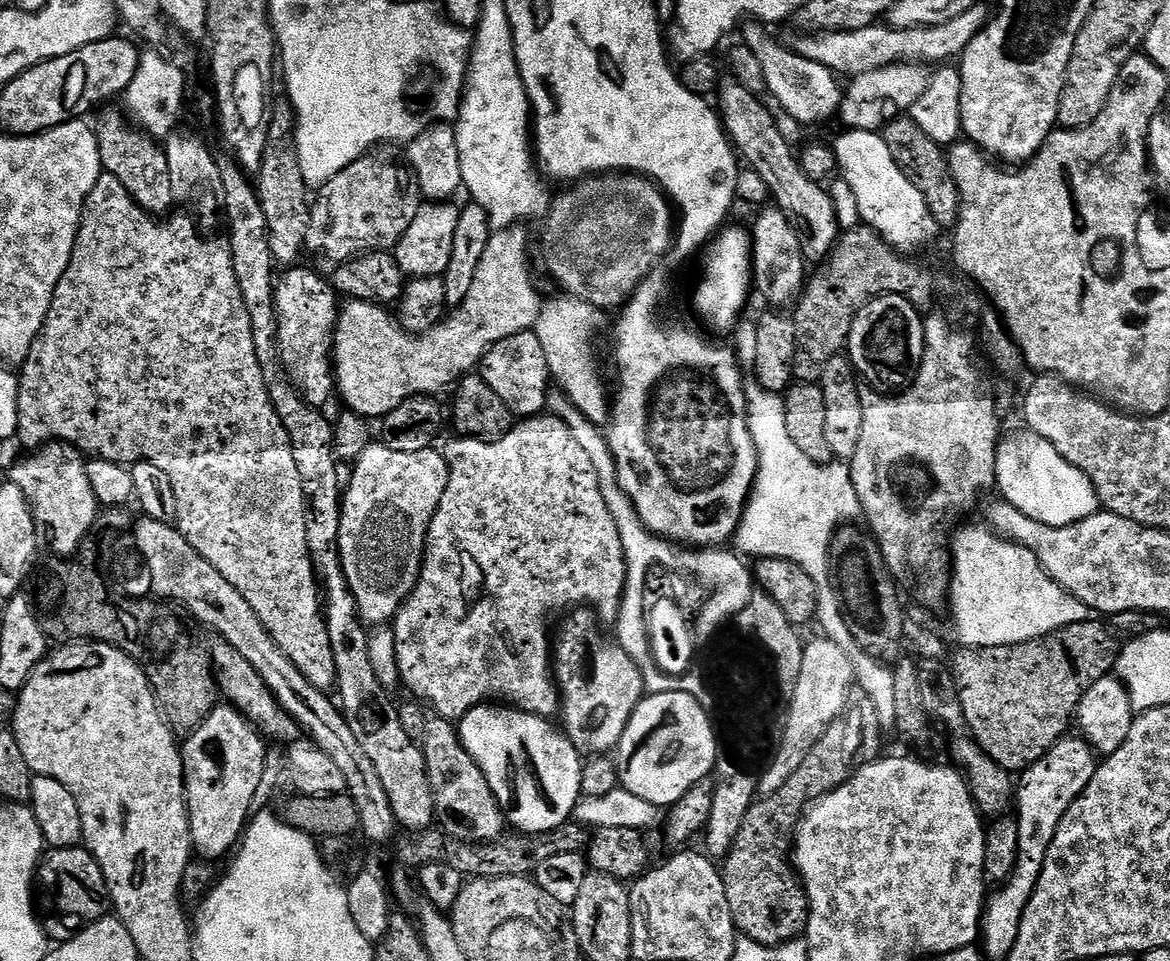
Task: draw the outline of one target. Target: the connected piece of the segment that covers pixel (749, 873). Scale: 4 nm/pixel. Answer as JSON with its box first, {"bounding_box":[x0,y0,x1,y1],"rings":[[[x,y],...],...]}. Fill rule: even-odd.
{"bounding_box":[723,703,882,944],"rings":[[[863,703],[855,704],[843,718],[829,723],[806,762],[790,774],[790,782],[750,806],[734,846],[723,857],[726,902],[730,902],[732,921],[747,939],[759,944],[787,944],[797,939],[808,923],[808,895],[789,853],[787,856],[784,851],[789,851],[790,837],[809,805],[842,787],[863,760],[877,759],[882,725],[870,718]]]}

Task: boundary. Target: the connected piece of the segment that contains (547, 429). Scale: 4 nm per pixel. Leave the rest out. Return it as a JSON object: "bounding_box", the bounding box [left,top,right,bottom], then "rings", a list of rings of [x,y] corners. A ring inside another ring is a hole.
{"bounding_box":[398,414,627,722],"rings":[[[541,414],[531,418],[524,418],[519,421],[512,429],[505,434],[502,438],[497,440],[474,440],[471,438],[456,438],[460,440],[452,440],[448,444],[448,449],[443,449],[442,455],[448,461],[448,485],[442,494],[442,502],[438,506],[438,510],[434,514],[434,518],[428,527],[428,543],[424,549],[424,564],[420,567],[420,581],[416,584],[416,588],[409,596],[406,605],[407,611],[412,611],[412,628],[416,632],[420,632],[424,628],[424,615],[427,614],[428,608],[432,607],[432,617],[428,622],[432,629],[428,632],[428,644],[424,644],[424,640],[420,636],[412,636],[408,640],[408,645],[403,645],[402,655],[399,657],[398,663],[402,673],[403,683],[408,683],[408,688],[416,696],[421,696],[426,703],[432,704],[432,712],[435,715],[441,716],[443,720],[450,720],[459,722],[462,717],[472,708],[478,708],[485,702],[503,702],[505,705],[513,708],[519,708],[522,712],[528,712],[531,716],[542,716],[545,718],[552,718],[552,715],[559,713],[562,708],[562,697],[560,689],[554,679],[554,644],[550,639],[548,641],[548,631],[552,628],[552,619],[555,618],[556,612],[567,613],[569,610],[575,610],[581,606],[591,606],[598,613],[601,621],[610,622],[615,621],[620,612],[620,603],[624,596],[624,588],[627,582],[627,564],[624,557],[622,538],[619,537],[618,526],[614,522],[614,518],[610,514],[610,510],[604,501],[604,495],[600,489],[600,479],[594,470],[594,462],[590,462],[590,454],[586,454],[586,450],[582,450],[582,442],[578,442],[578,438],[574,438],[574,434],[570,430],[570,426],[566,426],[564,420],[560,420],[551,414]]]}

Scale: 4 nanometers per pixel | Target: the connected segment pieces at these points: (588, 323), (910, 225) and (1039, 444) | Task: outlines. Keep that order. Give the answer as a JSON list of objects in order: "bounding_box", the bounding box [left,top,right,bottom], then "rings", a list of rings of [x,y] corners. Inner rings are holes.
[{"bounding_box":[534,298,610,419],"rings":[[[575,298],[552,300],[543,305],[534,329],[538,342],[546,354],[548,371],[555,387],[582,412],[586,419],[592,416],[610,416],[610,392],[604,389],[600,364],[596,361],[596,335],[607,326],[605,309],[593,308]]]},{"bounding_box":[834,130,938,254],"rings":[[[844,130],[841,133],[834,144],[838,172],[850,190],[854,190],[861,221],[897,252],[916,254],[936,236],[938,217],[932,213],[928,199],[900,167],[893,145],[888,145],[880,132]]]},{"bounding_box":[996,430,1102,528],"rings":[[[1031,430],[1012,432],[996,448],[996,488],[1026,518],[1061,528],[1090,518],[1102,505],[1092,480],[1078,466],[1066,462],[1046,438]]]}]

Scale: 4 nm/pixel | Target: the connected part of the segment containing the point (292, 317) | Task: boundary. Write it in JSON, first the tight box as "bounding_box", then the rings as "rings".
{"bounding_box":[276,266,338,409],"rings":[[[292,266],[287,269],[284,280],[277,279],[276,319],[279,320],[276,344],[284,359],[284,369],[294,374],[301,396],[314,408],[323,409],[324,403],[334,396],[334,337],[338,293],[316,272],[308,268]]]}

